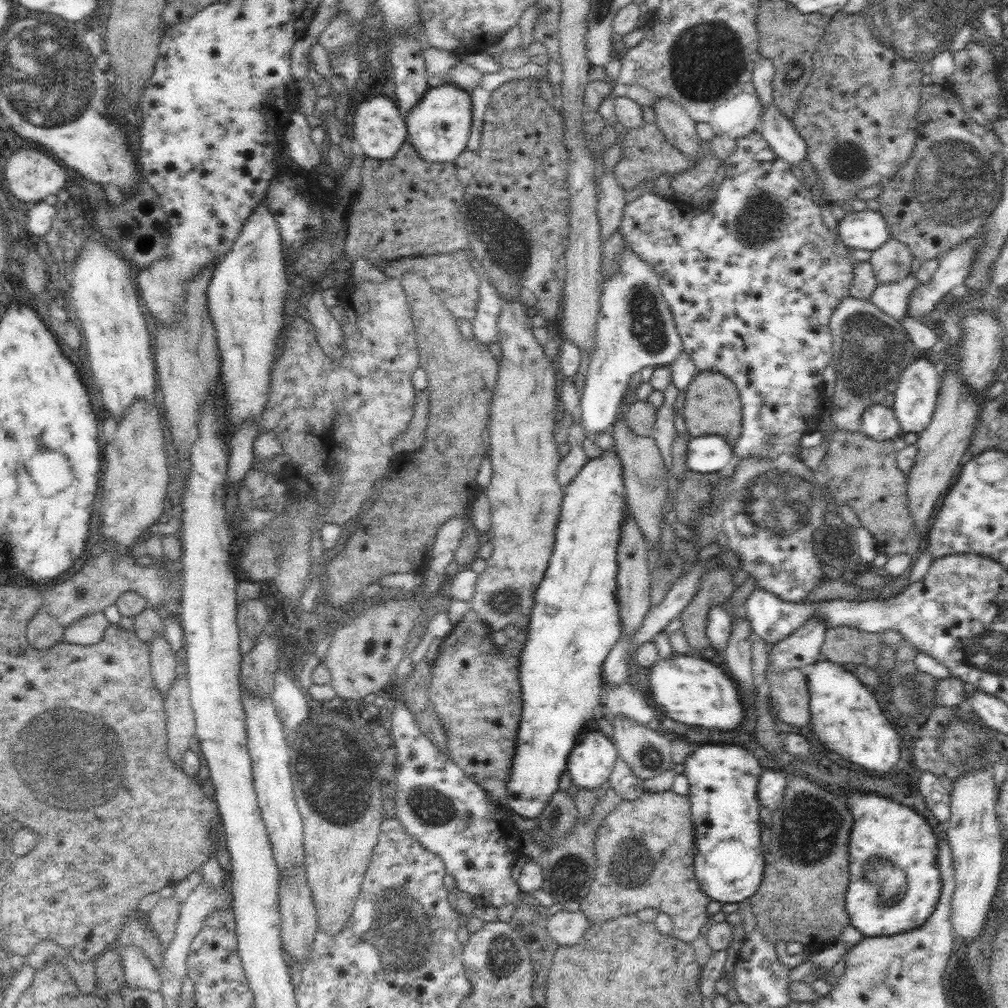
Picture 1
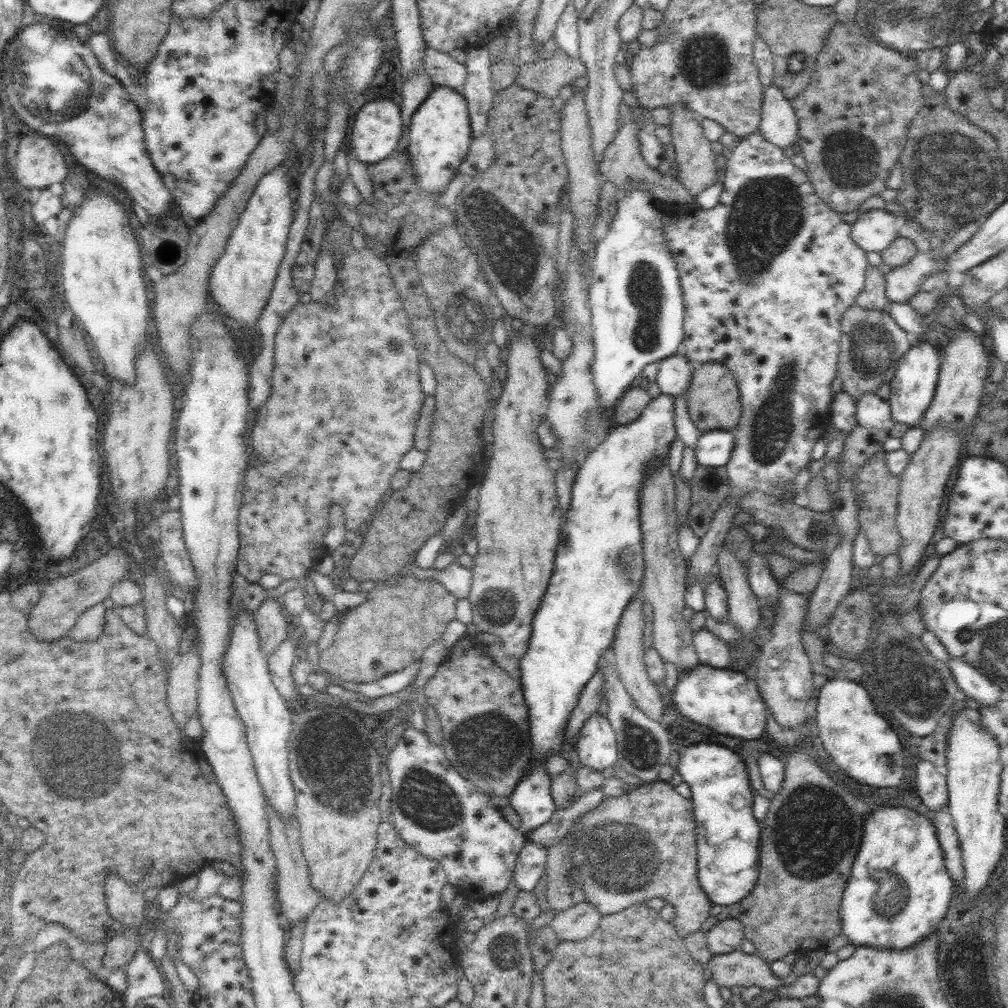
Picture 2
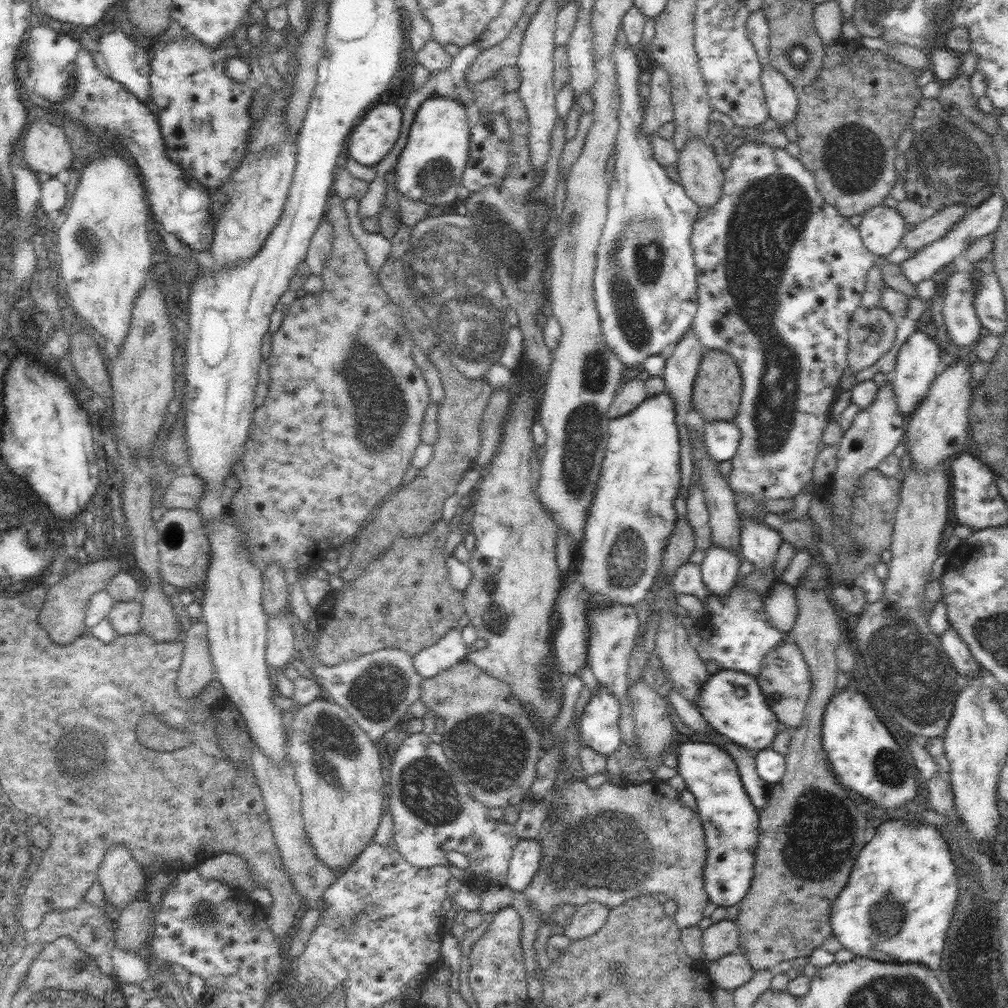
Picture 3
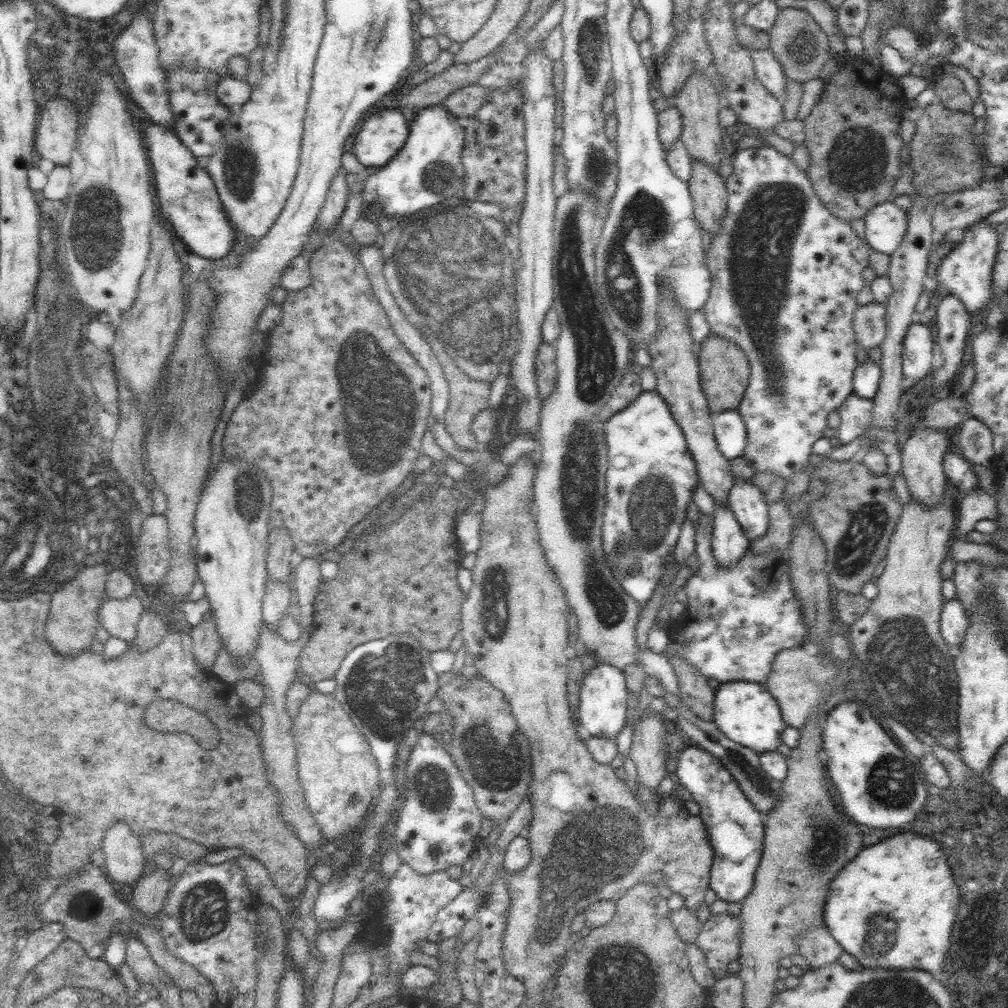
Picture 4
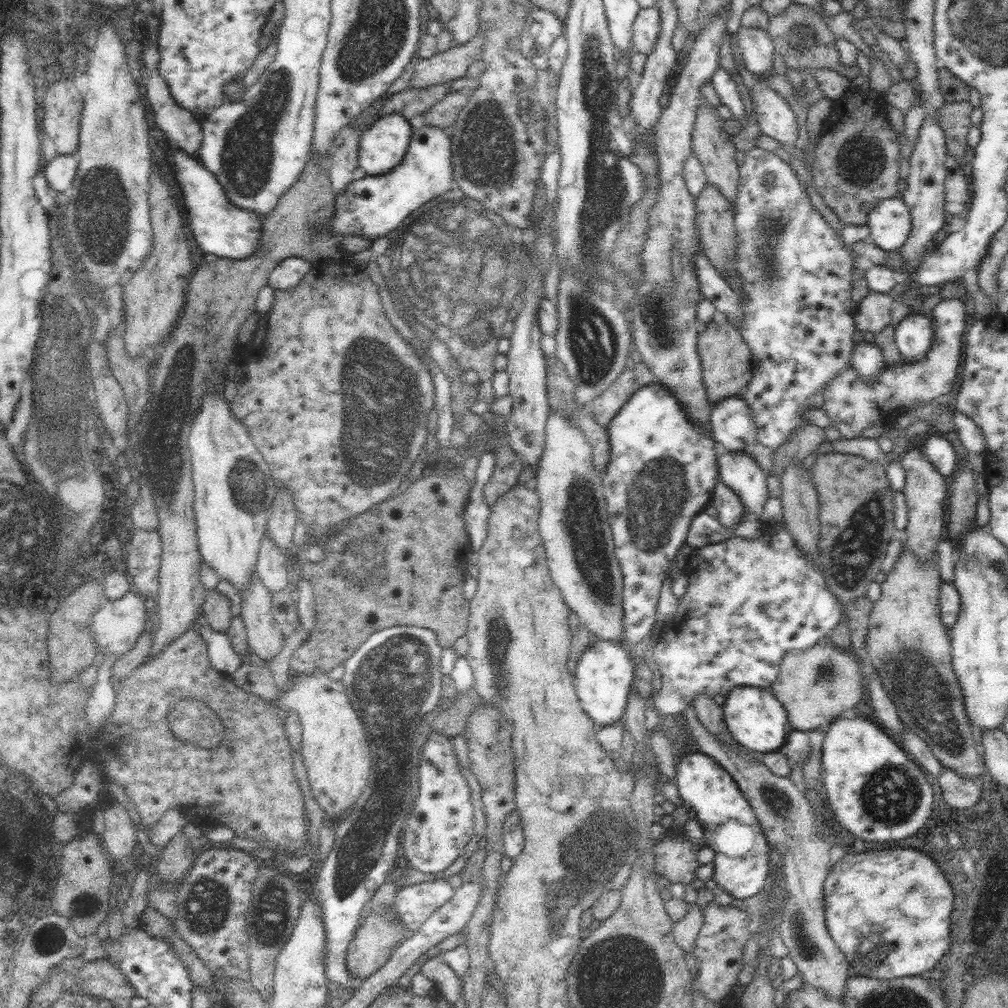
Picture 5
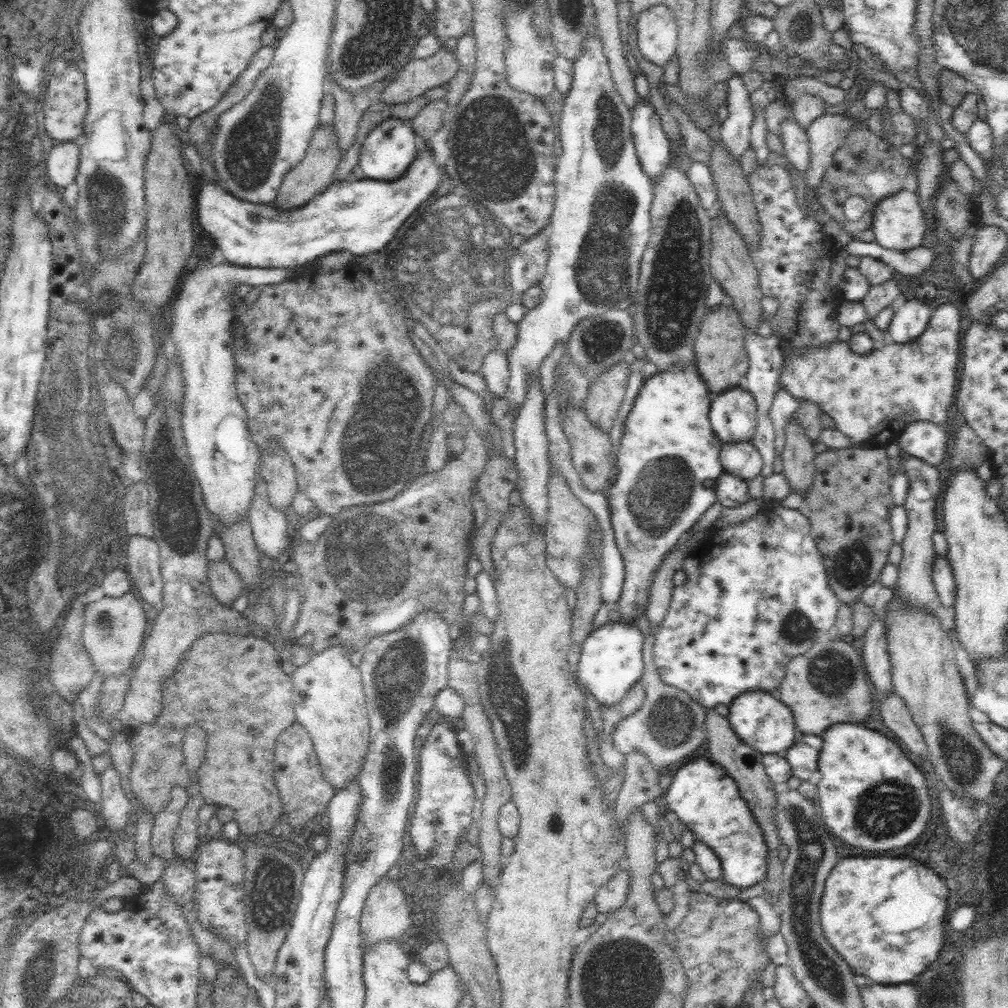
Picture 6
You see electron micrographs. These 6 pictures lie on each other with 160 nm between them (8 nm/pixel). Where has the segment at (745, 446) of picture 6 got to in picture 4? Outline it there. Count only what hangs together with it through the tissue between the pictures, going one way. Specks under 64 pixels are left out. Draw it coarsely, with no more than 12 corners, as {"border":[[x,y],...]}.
{"border":[[739,478],[729,508],[750,542],[768,531],[762,491]]}

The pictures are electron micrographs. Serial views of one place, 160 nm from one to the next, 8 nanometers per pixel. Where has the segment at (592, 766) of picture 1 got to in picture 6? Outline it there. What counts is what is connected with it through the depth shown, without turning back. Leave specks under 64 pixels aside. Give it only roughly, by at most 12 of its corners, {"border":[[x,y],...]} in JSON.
{"border":[[610,621],[581,646],[577,678],[599,704],[632,696],[644,635]]}

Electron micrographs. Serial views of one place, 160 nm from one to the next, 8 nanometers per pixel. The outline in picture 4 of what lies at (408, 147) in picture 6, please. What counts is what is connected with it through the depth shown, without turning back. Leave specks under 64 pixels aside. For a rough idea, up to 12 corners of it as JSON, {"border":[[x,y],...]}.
{"border":[[400,108],[363,119],[354,153],[381,166],[404,146],[410,127]]}

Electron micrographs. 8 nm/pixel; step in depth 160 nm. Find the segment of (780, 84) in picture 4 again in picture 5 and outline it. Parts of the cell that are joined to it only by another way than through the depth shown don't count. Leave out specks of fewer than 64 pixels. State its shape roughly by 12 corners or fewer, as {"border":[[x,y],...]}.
{"border":[[740,26],[738,47],[760,79],[774,74],[769,31]]}

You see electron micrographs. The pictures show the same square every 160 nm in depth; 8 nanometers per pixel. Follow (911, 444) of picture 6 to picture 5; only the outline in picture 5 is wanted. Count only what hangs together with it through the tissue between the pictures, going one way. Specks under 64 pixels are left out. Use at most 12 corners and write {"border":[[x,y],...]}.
{"border":[[938,430],[919,444],[940,471],[954,475],[959,462],[952,443]]}

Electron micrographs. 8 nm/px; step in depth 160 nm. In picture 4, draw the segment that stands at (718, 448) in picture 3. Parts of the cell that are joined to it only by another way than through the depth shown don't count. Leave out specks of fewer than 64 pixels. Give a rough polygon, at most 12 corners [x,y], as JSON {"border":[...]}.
{"border":[[739,409],[711,413],[720,452],[743,456],[747,432]]}

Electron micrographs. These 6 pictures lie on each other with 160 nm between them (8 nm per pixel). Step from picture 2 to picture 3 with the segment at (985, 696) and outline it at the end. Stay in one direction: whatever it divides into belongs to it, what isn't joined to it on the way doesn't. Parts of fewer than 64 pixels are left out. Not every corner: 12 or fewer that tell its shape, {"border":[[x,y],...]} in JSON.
{"border":[[950,628],[941,645],[960,674],[981,670],[968,645]]}

